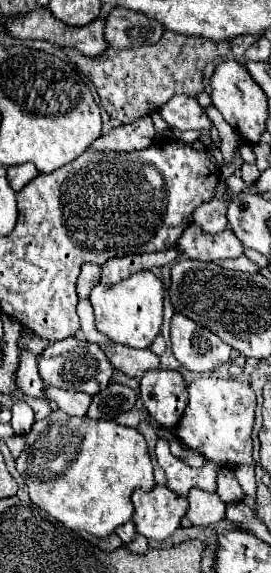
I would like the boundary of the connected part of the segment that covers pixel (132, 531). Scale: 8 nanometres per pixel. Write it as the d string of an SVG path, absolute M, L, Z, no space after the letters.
M127 521L127 523L123 523L121 527L117 527L117 529L115 529L115 533L123 539L123 543L129 543L129 541L133 541L133 539L135 539L137 529L135 529L135 523L133 523L133 521Z

